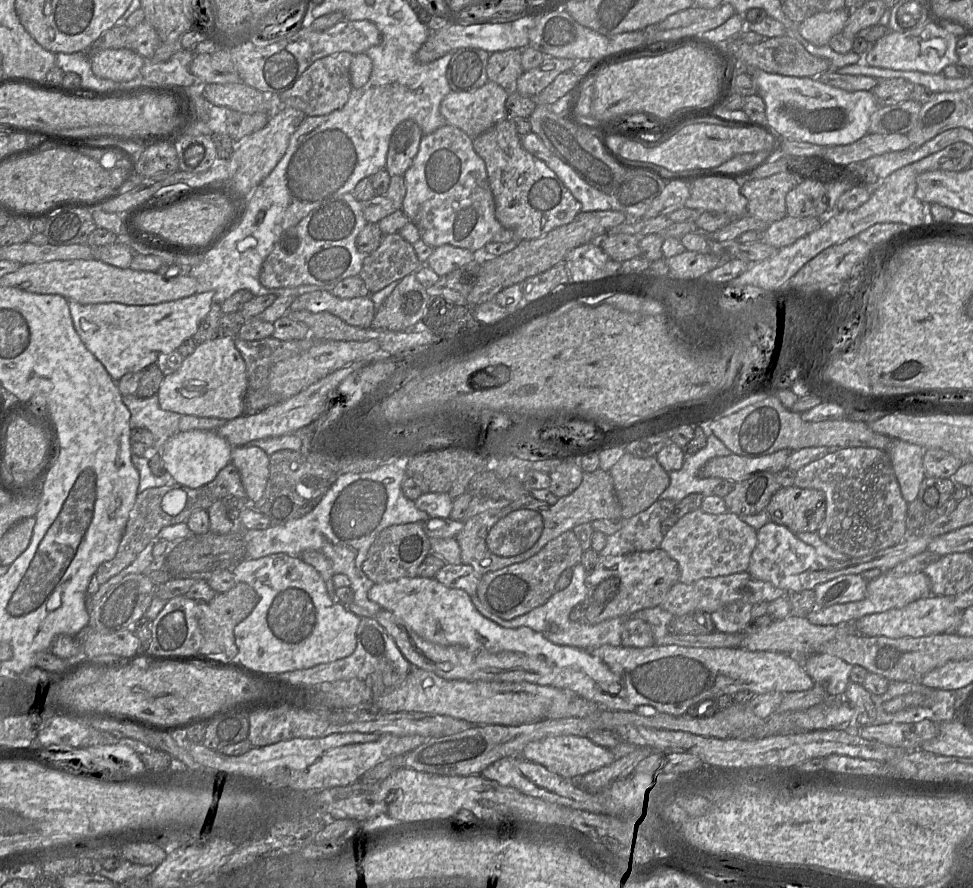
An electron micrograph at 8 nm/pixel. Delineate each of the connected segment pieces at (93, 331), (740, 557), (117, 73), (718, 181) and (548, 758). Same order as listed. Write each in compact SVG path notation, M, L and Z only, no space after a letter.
M208 291L155 305L125 305L117 302L80 304L75 301L68 301L68 305L74 328L80 339L102 363L111 378L118 382L127 373L143 371L156 363L160 354L176 351L185 340L192 338L210 311L213 296L213 291Z
M696 509L685 514L664 534L660 548L665 550L680 567L679 581L691 583L701 578L729 575L748 570L752 552L757 544L757 530L745 523L740 517L729 511L722 514L710 514Z
M128 48L104 49L89 53L90 64L96 76L115 82L135 79L144 64L144 58Z
M709 176L691 183L687 208L717 211L734 218L747 214L747 199L741 192L740 180Z
M555 735L529 742L520 752L523 759L542 764L564 778L579 776L611 764L615 755L609 748L595 744L587 736Z

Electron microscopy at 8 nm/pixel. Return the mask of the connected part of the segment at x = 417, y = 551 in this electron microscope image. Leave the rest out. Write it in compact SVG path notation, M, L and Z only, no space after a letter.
M423 522L392 525L382 530L369 548L367 557L362 564L362 570L373 583L392 582L401 578L411 578L418 575L418 568L431 553L430 538L425 533Z

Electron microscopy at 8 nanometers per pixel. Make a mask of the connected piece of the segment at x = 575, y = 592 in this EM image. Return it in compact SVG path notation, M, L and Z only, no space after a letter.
M581 563L573 567L573 575L570 584L563 590L555 592L546 603L538 606L530 612L511 620L505 620L490 612L479 600L477 594L470 595L475 608L487 619L502 627L517 629L529 627L546 636L548 640L558 645L573 646L581 649L592 649L601 645L621 645L621 622L623 618L609 618L596 624L586 624L572 621L569 614L573 607L584 601L587 593L585 579L587 571Z

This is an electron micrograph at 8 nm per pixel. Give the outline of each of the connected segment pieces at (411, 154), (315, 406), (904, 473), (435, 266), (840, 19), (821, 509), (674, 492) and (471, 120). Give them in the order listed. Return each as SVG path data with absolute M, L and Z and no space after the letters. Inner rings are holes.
M405 120L393 131L387 153L386 169L391 176L404 175L412 165L423 137L413 120Z
M355 361L334 371L285 401L280 401L259 412L244 413L235 419L228 420L225 425L217 428L216 433L229 442L232 447L244 446L251 441L268 437L293 434L318 419L329 408L330 402L337 398L338 386L349 375L368 364L371 363Z
M892 439L888 447L887 453L902 496L908 503L917 499L921 483L926 477L923 466L925 451L926 448L901 439Z
M452 245L434 248L425 265L434 270L440 277L451 273L473 261L478 254Z
M846 7L829 12L818 12L799 23L801 36L815 46L827 45L830 39L843 31L850 16Z
M797 486L781 487L770 499L766 511L771 521L786 526L793 533L818 532L826 515L827 499L823 491Z
M707 431L706 446L695 454L685 454L682 468L668 472L670 483L659 499L671 499L679 502L691 493L699 493L704 496L713 495L714 488L724 479L700 478L698 471L710 459L731 454L732 452L722 441Z
M488 81L473 91L452 91L442 100L440 114L447 124L457 127L474 139L499 121L507 119L505 103L508 95L506 89L493 81Z

